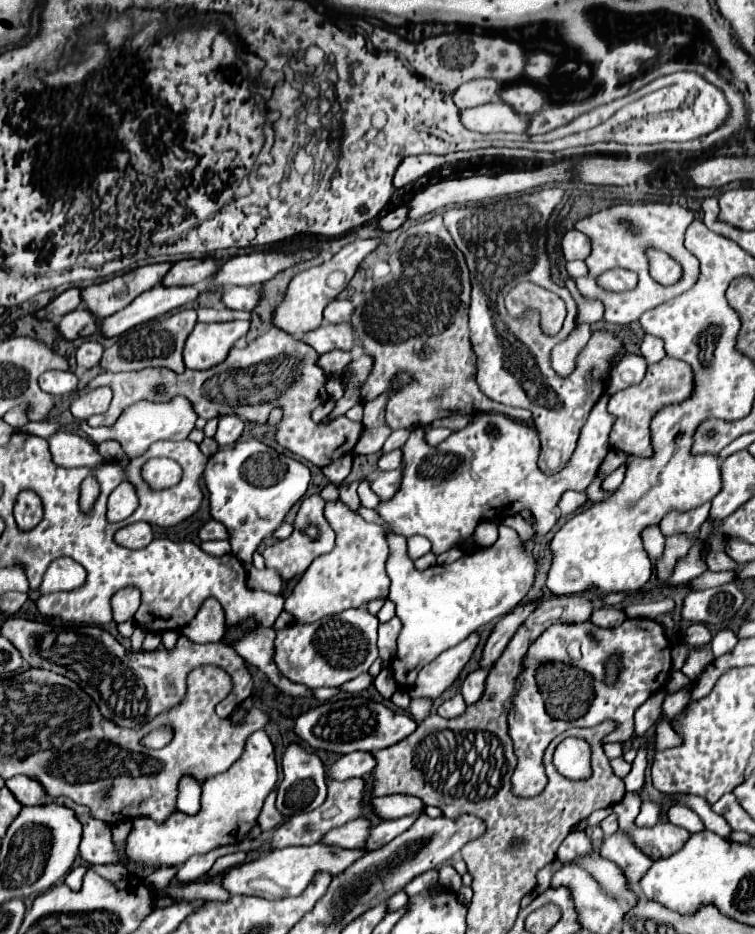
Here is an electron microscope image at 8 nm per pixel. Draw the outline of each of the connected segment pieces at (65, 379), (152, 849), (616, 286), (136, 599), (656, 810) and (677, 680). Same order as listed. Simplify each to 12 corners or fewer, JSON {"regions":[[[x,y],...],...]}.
{"regions":[[[45,371],[39,387],[55,397],[77,387],[71,371]],[[263,729],[205,781],[201,811],[133,819],[125,857],[147,867],[239,843],[277,783]],[[627,269],[599,275],[599,287],[615,293],[633,289],[638,277]],[[123,587],[111,597],[113,621],[131,621],[139,609],[137,587]],[[645,801],[635,819],[637,827],[653,827],[661,819],[663,807]],[[673,671],[665,687],[674,693],[691,680],[681,671]]]}

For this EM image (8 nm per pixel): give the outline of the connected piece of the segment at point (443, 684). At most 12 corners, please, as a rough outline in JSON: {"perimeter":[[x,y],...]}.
{"perimeter":[[479,637],[443,651],[421,669],[412,698],[437,699],[453,685]]}

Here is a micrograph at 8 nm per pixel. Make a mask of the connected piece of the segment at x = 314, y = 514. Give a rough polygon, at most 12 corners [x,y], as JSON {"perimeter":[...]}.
{"perimeter":[[319,494],[301,503],[293,535],[263,551],[281,579],[335,547]]}

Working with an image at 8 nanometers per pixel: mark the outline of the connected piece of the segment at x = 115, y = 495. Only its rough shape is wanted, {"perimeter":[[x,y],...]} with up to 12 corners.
{"perimeter":[[131,483],[109,495],[107,519],[123,521],[139,501]]}

